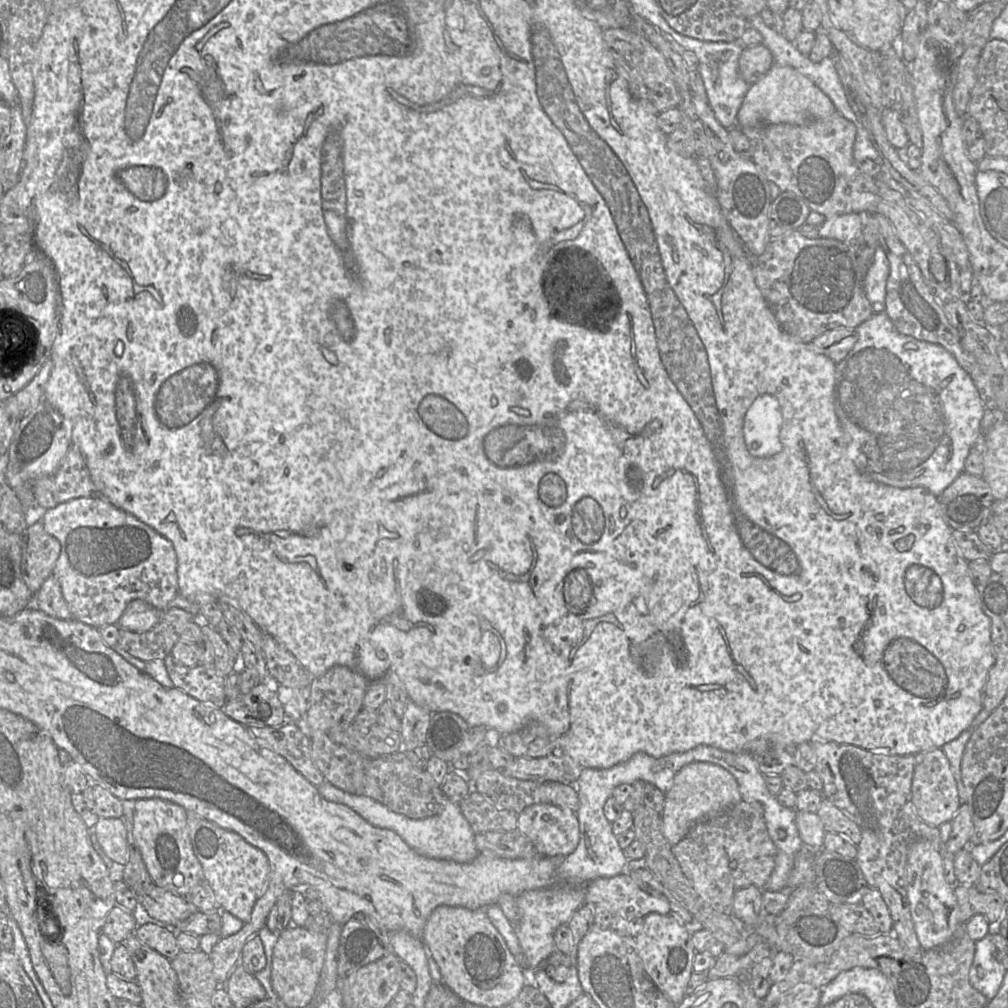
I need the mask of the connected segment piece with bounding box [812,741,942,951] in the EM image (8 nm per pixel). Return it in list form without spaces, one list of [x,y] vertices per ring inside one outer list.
[[[833,741],[812,743],[815,752],[815,768],[823,781],[823,798],[828,799],[857,824],[861,840],[857,844],[856,862],[858,863],[867,886],[880,891],[893,921],[892,930],[887,933],[895,936],[909,951],[920,951],[906,892],[906,864],[910,845],[921,839],[928,840],[936,849],[942,849],[940,831],[921,820],[912,804],[912,778],[915,768],[915,755],[894,755],[880,751],[870,751],[850,744]]]

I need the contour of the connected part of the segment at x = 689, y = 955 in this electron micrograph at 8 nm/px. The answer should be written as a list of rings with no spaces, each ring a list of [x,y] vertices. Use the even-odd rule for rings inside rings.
[[[650,913],[635,937],[636,951],[642,960],[647,975],[657,988],[675,1005],[687,994],[687,984],[693,973],[696,950],[691,941],[692,931],[680,923],[672,914]]]

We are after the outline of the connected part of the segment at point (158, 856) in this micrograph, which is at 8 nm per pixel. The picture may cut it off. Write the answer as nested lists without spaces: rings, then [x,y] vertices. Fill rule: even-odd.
[[[161,799],[135,801],[132,836],[152,882],[180,896],[190,896],[204,881],[202,866],[195,856],[186,827],[187,811]]]

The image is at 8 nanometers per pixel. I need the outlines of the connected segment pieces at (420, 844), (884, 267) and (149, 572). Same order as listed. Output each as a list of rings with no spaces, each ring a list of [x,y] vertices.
[[[328,781],[319,785],[317,790],[324,799],[347,806],[369,824],[395,833],[416,853],[424,857],[468,863],[479,854],[475,844],[475,832],[463,816],[459,804],[448,799],[439,814],[424,819],[413,819],[390,810],[368,796],[351,794],[341,790]]]
[[[877,246],[873,263],[864,276],[863,285],[874,313],[885,311],[886,283],[889,276],[889,262],[880,246]]]
[[[79,497],[61,503],[47,509],[42,523],[46,532],[54,536],[61,545],[52,576],[61,586],[72,619],[101,629],[106,625],[117,624],[128,604],[134,600],[143,600],[164,610],[178,595],[178,563],[173,544],[155,529],[104,497]]]

